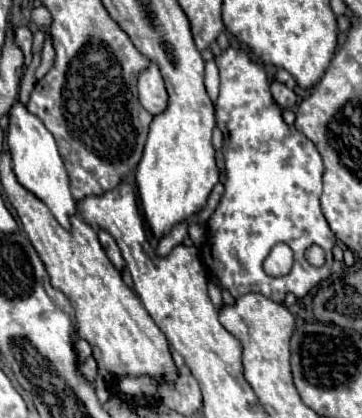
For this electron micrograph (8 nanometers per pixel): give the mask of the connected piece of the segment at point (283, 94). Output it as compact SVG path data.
M272 81L270 85L270 91L272 91L272 97L276 99L276 103L282 107L282 109L292 109L296 105L296 93L292 89L288 89L284 83L278 83L278 81Z

